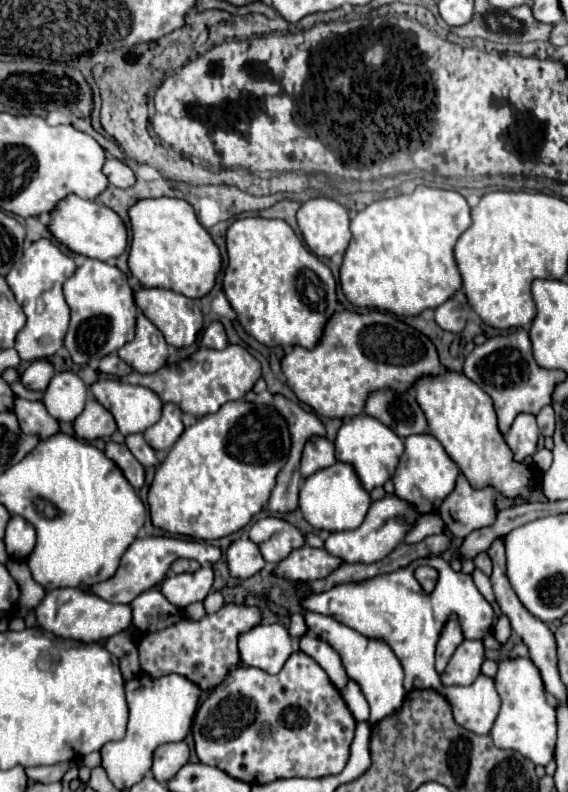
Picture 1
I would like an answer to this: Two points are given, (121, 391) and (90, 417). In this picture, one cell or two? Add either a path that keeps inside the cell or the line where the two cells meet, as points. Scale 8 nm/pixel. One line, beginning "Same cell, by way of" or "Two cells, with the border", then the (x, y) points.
Two cells, with the border (90, 396), (94, 397), (101, 406), (104, 406), (111, 412), (117, 423), (118, 430)

